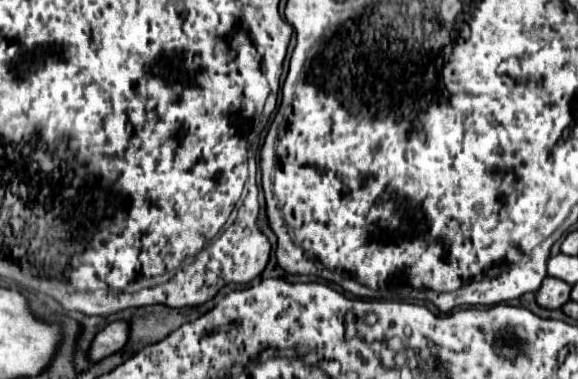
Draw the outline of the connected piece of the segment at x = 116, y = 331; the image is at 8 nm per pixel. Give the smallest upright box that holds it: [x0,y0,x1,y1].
[89,320,129,362]

